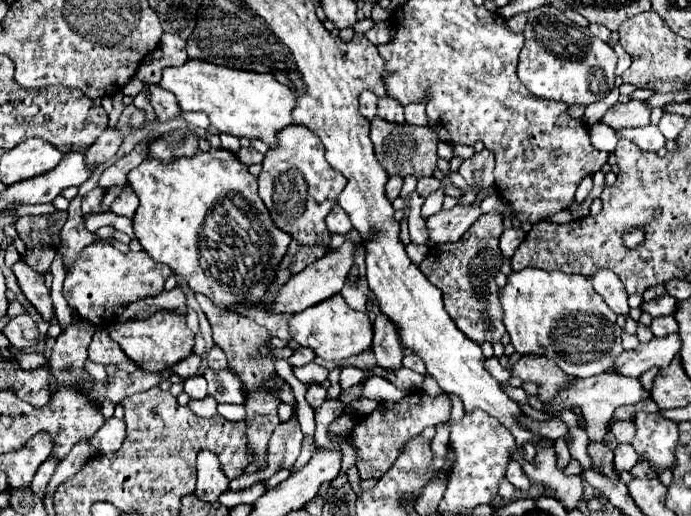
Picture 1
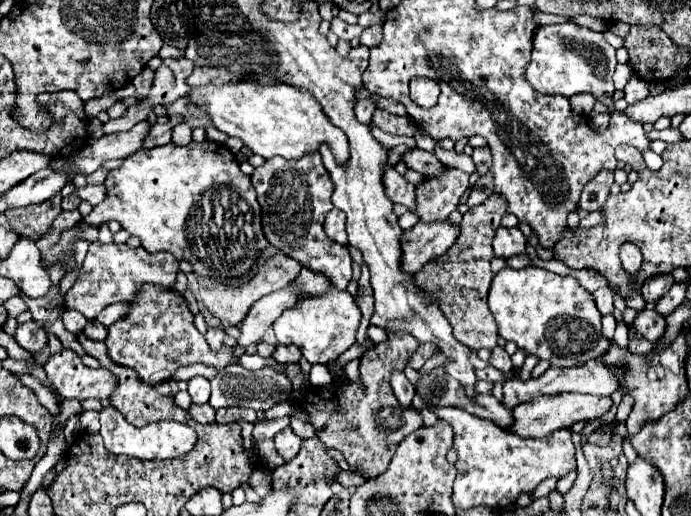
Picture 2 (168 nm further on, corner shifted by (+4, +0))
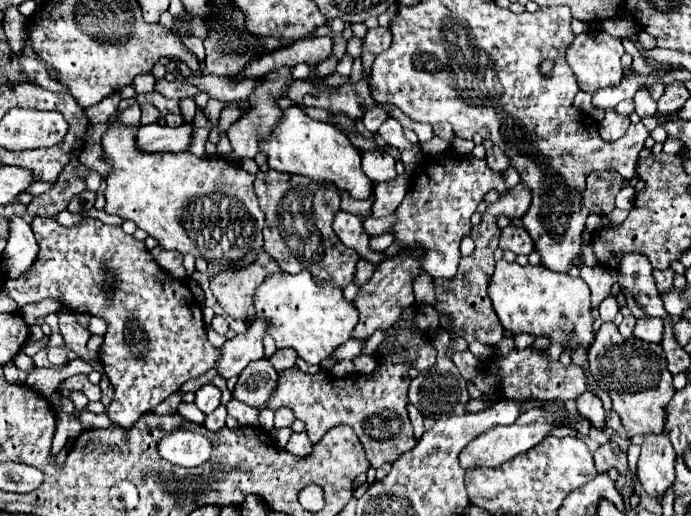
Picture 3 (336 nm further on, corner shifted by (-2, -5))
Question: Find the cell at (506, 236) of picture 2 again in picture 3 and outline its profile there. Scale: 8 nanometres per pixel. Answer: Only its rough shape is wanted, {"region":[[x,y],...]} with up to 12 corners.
{"region":[[508,225],[500,235],[500,249],[530,255],[534,241],[524,227]]}

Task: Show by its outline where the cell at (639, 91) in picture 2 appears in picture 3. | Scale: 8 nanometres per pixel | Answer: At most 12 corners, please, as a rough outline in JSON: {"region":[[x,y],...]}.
{"region":[[648,91],[634,95],[636,113],[640,117],[656,115],[656,101]]}

